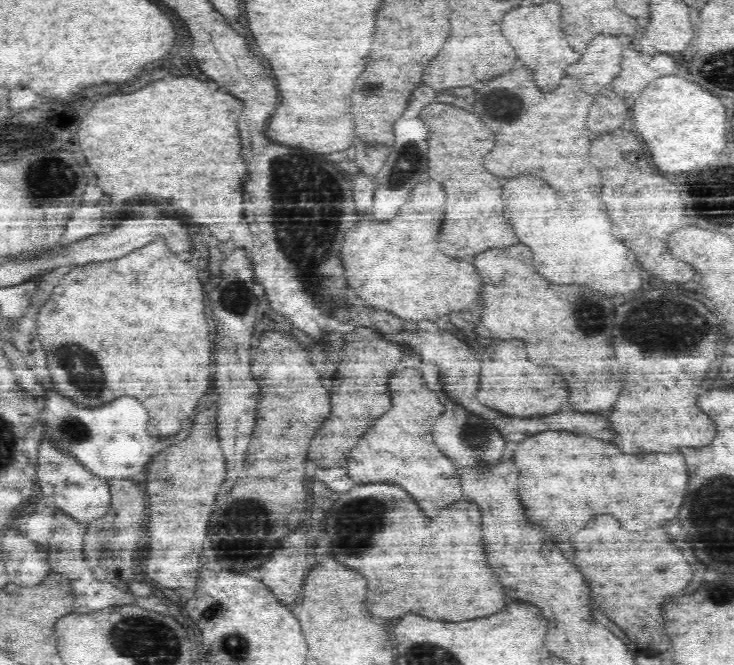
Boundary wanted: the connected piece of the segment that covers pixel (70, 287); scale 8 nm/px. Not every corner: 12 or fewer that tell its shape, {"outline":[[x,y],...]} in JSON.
{"outline":[[162,236],[37,312],[58,391],[182,430],[216,374],[198,272]]}

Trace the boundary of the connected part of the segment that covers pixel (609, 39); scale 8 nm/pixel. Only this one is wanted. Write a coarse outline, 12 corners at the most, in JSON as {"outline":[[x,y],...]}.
{"outline":[[610,34],[588,42],[564,68],[596,95],[618,74],[621,48]]}

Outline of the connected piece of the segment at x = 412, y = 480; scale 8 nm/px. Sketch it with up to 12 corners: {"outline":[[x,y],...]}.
{"outline":[[422,378],[391,404],[347,460],[353,484],[396,482],[428,516],[462,498],[432,440],[443,406]]}

